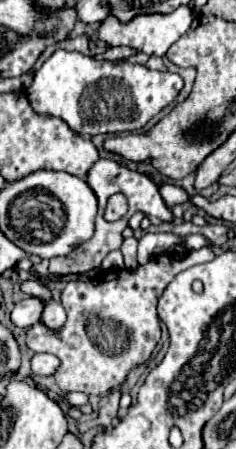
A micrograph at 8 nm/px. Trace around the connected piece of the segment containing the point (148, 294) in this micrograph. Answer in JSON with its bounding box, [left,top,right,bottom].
[26,248,214,396]

